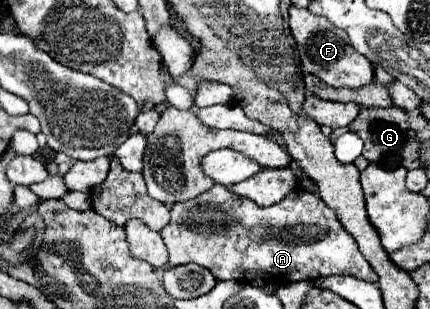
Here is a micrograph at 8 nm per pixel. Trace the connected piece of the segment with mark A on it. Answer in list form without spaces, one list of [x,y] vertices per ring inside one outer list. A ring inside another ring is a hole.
[[[214,184],[208,192],[192,200],[176,202],[170,214],[172,218],[168,226],[160,230],[160,236],[164,238],[172,266],[194,262],[208,268],[216,280],[254,280],[262,276],[274,284],[290,284],[322,276],[354,276],[366,282],[376,282],[376,272],[360,254],[356,242],[350,240],[350,234],[338,224],[336,214],[316,194],[308,194],[302,188],[296,188],[296,192],[290,192],[290,196],[278,204],[264,208],[250,198],[230,192],[230,188],[222,184]]]

